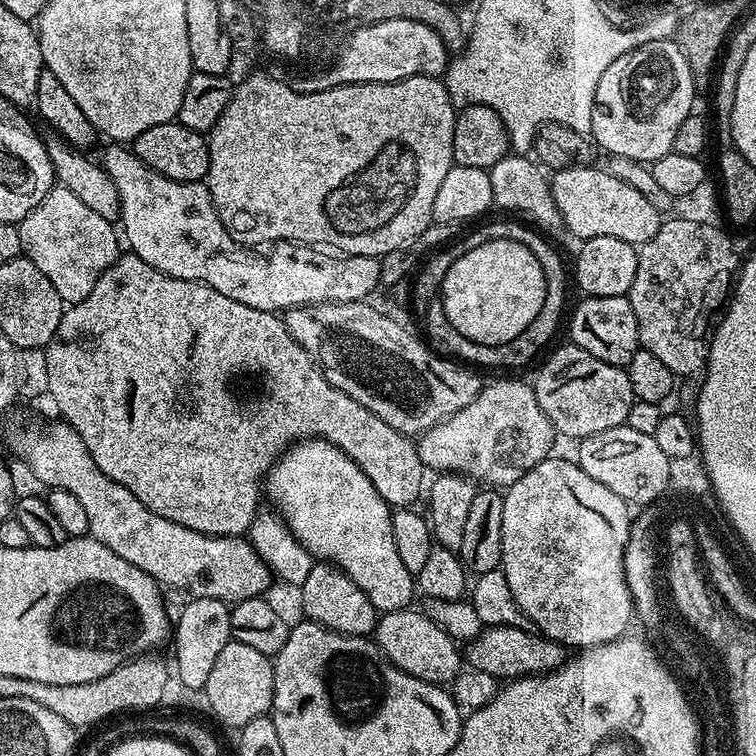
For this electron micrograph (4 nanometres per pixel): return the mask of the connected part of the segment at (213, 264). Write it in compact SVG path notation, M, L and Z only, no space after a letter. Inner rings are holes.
M109 143L109 148L104 152L104 160L102 159L102 167L114 182L114 186L118 190L118 198L120 199L120 218L119 223L124 224L124 232L122 228L122 236L130 247L131 255L142 258L142 262L146 262L146 266L154 266L154 270L158 270L167 276L173 276L179 280L193 280L199 284L208 284L214 290L218 290L218 294L226 294L226 298L234 298L234 302L242 302L242 306L254 306L254 310L266 310L267 312L283 313L290 308L298 306L306 306L307 304L325 304L326 302L350 302L351 300L364 300L371 294L380 284L380 260L375 256L349 256L347 254L337 254L332 250L321 250L316 246L307 244L294 244L291 242L280 242L275 245L274 250L269 256L263 256L263 251L253 250L251 247L237 244L228 236L228 231L222 226L222 218L218 218L218 210L214 210L214 202L210 198L210 190L207 183L195 180L194 182L178 182L166 178L162 174L158 174L154 170L150 170L150 166L146 166L146 162L139 160L131 150L131 147L125 146L123 143Z

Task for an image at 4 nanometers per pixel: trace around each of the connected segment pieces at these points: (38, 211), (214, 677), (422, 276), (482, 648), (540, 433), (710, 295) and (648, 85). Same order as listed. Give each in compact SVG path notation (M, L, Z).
M53 186L46 194L46 198L42 198L42 202L38 202L38 206L34 206L30 214L26 214L26 218L20 221L18 227L22 238L23 255L46 274L47 281L54 286L58 296L68 306L82 302L82 298L86 298L86 294L94 290L94 282L102 278L104 271L122 252L122 240L117 229L116 232L112 229L115 228L113 221L101 218L95 210L89 210L77 196L70 194L70 190L59 186Z
M231 639L226 646L222 646L210 670L210 678L206 678L202 696L208 699L213 714L226 727L240 730L254 718L271 713L274 698L272 666L273 661L266 654L259 653L251 646L242 646L242 642Z
M516 218L504 219L508 220L496 220L493 224L484 224L481 228L474 229L469 236L467 234L461 235L455 242L449 243L447 246L431 253L421 263L414 279L411 281L411 284L413 283L412 304L420 311L420 314L427 313L432 301L439 297L440 287L446 278L446 270L450 270L450 266L454 266L454 262L458 262L458 258L462 258L462 254L466 254L474 246L482 246L484 240L519 240L521 244L526 246L526 250L530 250L530 254L534 254L534 258L538 258L538 266L542 266L542 274L546 278L546 286L548 287L546 302L542 306L538 318L532 323L532 344L524 344L524 356L528 356L528 352L532 352L532 348L536 348L536 340L540 340L540 332L548 332L548 328L558 328L561 323L560 319L565 315L566 308L547 308L545 306L545 304L552 304L552 300L566 300L564 264L560 261L559 254L543 240L545 237L535 227L529 226Z
M514 626L485 627L478 638L467 641L466 664L469 669L485 671L499 682L517 680L519 676L538 676L554 672L566 659L566 648L528 628Z
M496 380L493 384L485 383L474 402L470 402L470 406L466 406L449 420L443 420L426 430L423 436L419 437L416 449L425 469L432 471L433 468L433 473L459 474L481 485L507 490L538 462L549 459L552 436L554 437L552 423L546 418L542 406L538 406L535 387L531 383L523 384L520 380Z
M668 218L661 223L658 234L638 248L638 274L634 274L627 297L638 322L640 347L650 350L650 354L659 358L677 378L696 378L707 368L712 335L728 308L736 277L742 267L733 237L728 237L722 229L702 222Z
M655 40L628 51L614 62L610 62L606 74L598 82L596 107L592 118L591 139L600 143L607 155L621 156L641 162L651 162L673 151L674 136L679 126L693 111L692 99L698 92L698 85L688 69L688 60L677 41Z

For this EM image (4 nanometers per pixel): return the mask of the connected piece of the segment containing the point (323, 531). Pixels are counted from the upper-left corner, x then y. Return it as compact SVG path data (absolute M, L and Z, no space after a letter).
M310 439L302 440L292 445L269 470L266 477L266 496L272 499L272 504L278 516L288 528L296 536L298 542L309 551L312 557L317 561L335 564L336 567L346 573L350 578L354 578L354 582L358 582L358 586L370 598L370 602L374 605L377 613L383 614L393 612L394 610L402 610L409 607L413 603L412 592L414 593L414 574L410 570L406 570L402 558L398 558L398 550L394 547L394 530L392 529L392 513L393 509L382 498L382 494L378 494L378 490L374 490L374 482L370 482L370 478L366 478L366 474L357 466L350 457L344 453L338 446L334 446L325 440Z

